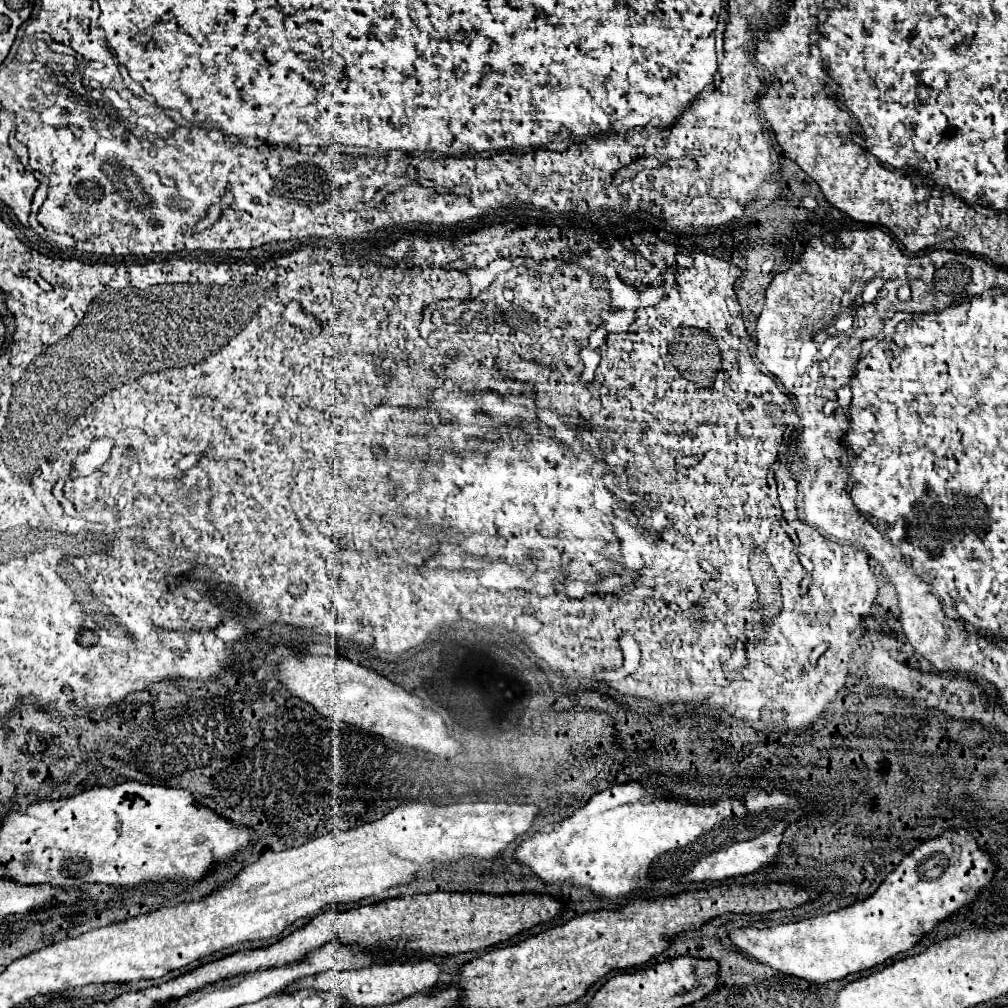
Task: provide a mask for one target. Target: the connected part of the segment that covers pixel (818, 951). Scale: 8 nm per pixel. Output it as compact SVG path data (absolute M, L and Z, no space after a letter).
M952 829L906 855L866 901L798 923L768 929L730 929L728 939L748 959L780 973L808 979L812 983L844 979L850 973L872 969L886 959L912 949L936 923L968 905L976 893L990 883L992 875L994 865L988 853L980 851L976 841L964 829Z

